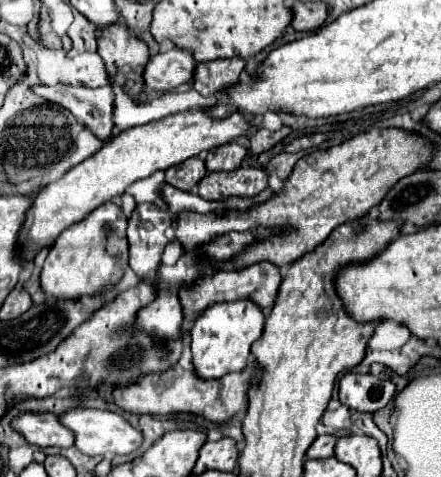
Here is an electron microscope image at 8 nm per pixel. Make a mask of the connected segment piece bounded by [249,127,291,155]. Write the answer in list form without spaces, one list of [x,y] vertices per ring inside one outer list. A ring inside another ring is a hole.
[[[281,127],[279,131],[257,129],[257,131],[249,137],[251,153],[253,153],[253,155],[259,155],[259,153],[263,153],[263,151],[269,151],[275,143],[279,143],[281,139],[285,139],[289,133],[291,133],[291,129],[289,129],[289,127]]]

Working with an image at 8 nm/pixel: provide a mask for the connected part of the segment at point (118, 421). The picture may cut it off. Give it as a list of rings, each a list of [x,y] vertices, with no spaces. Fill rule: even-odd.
[[[73,407],[61,415],[57,415],[59,423],[67,427],[75,437],[75,447],[85,455],[127,455],[141,445],[141,431],[133,429],[119,413],[107,409],[87,409],[87,407]]]

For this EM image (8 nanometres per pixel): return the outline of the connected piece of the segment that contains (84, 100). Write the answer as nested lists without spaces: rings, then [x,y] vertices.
[[[35,85],[31,91],[51,103],[71,111],[99,139],[107,139],[113,129],[113,91],[109,87],[87,89],[71,85]]]

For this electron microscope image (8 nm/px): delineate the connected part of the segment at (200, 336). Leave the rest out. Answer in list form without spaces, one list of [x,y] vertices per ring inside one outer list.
[[[249,299],[207,307],[191,327],[193,369],[199,379],[219,379],[233,371],[243,371],[251,359],[251,343],[261,337],[265,317]]]

